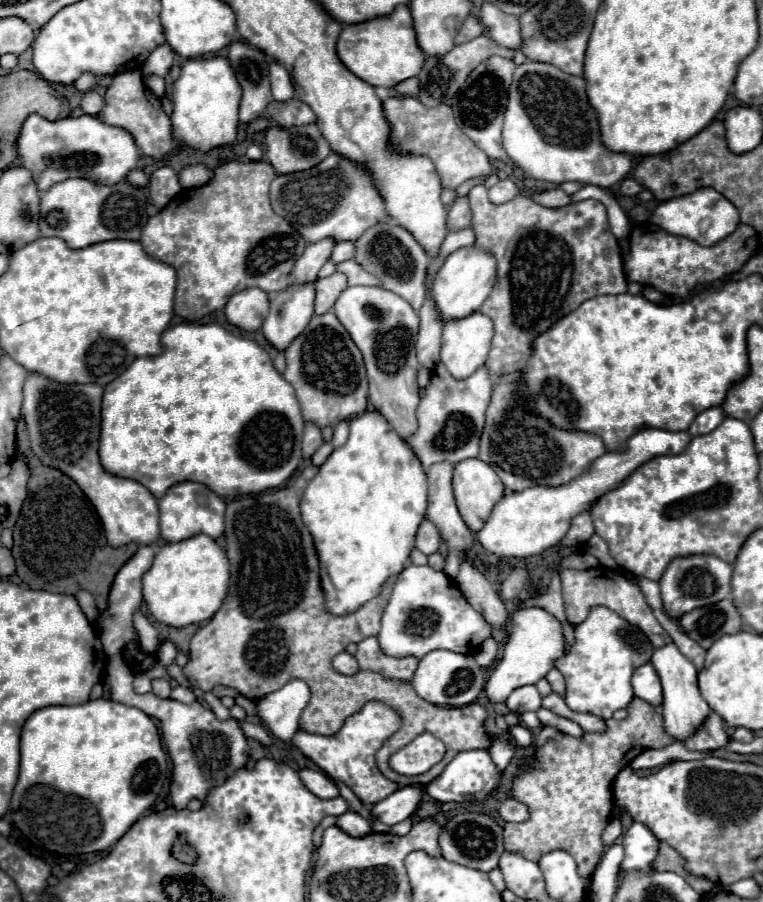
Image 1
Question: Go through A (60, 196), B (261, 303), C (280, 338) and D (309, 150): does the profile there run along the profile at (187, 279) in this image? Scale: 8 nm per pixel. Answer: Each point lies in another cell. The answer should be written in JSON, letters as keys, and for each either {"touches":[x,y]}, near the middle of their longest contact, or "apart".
{"A":{"touches":[143,228]},"B":{"touches":[246,289]},"C":{"touches":[281,290]},"D":{"touches":[271,165]}}

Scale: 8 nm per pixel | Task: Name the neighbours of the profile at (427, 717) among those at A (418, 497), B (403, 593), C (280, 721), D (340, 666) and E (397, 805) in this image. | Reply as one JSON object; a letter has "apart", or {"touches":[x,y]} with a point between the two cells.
{"A":{"touches":[303,520]},"B":{"touches":[384,605]},"C":{"touches":[285,685]},"D":{"touches":[333,666]},"E":{"touches":[412,785]}}

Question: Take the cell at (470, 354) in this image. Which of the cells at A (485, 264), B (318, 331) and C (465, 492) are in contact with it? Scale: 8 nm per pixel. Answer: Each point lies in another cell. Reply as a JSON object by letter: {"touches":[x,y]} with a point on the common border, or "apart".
{"A":{"touches":[462,317]},"B":"apart","C":"apart"}

